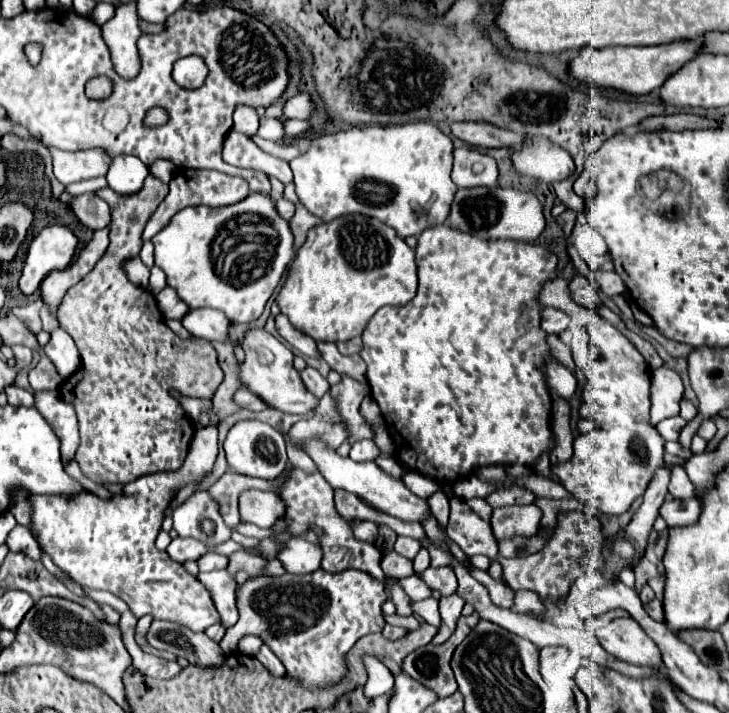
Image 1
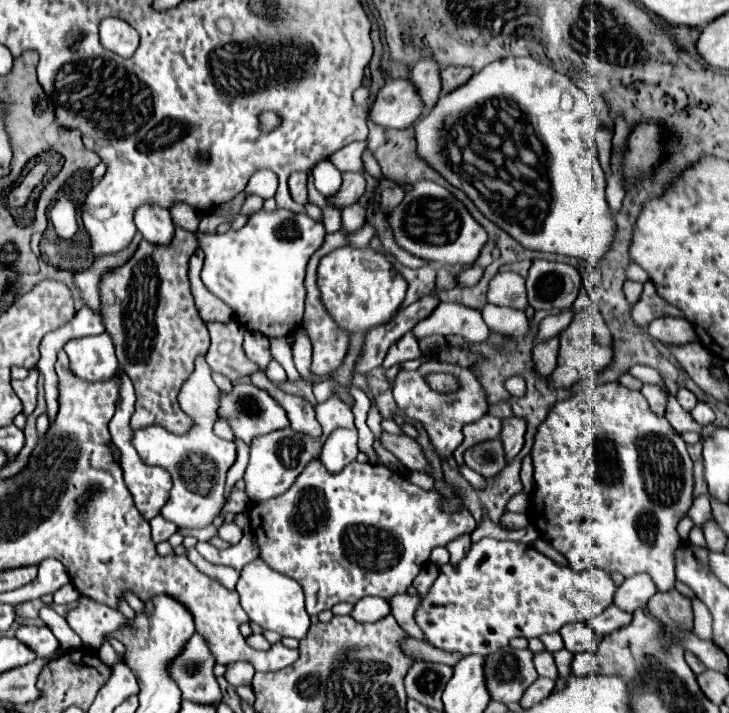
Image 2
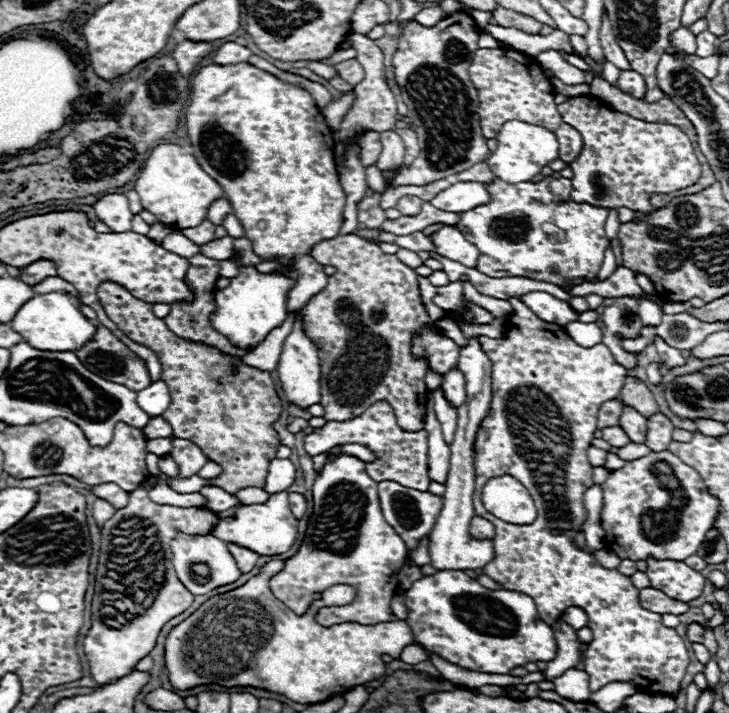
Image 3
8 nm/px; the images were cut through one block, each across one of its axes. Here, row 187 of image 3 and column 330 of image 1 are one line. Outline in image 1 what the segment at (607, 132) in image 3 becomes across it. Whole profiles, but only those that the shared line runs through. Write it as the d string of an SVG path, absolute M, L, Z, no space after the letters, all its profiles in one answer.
M316 570L310 574L284 572L282 576L266 576L266 574L250 576L238 588L238 594L236 594L236 606L240 612L240 620L232 628L226 630L226 636L222 638L220 646L226 654L236 652L236 644L240 642L240 638L254 634L254 636L262 638L264 644L268 644L268 648L282 660L282 664L286 666L286 674L292 680L296 680L298 686L302 686L310 692L326 690L326 688L340 684L346 678L346 674L348 674L346 654L350 652L350 648L362 636L382 632L382 628L386 624L382 604L386 600L390 600L390 594L386 592L384 582L376 580L368 572L360 572L360 570L342 570L336 574Z

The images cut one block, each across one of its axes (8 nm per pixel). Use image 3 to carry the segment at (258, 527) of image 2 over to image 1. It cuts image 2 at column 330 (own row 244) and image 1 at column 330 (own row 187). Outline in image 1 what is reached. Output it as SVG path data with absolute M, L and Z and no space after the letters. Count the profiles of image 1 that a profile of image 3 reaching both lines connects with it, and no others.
M290 468L290 476L286 480L286 486L280 490L280 496L286 504L286 518L290 520L288 532L292 534L302 534L304 530L308 530L308 524L314 522L324 530L324 536L320 538L320 546L324 552L322 558L322 570L328 572L342 572L346 568L354 568L354 570L362 570L368 572L372 576L376 576L378 580L384 580L384 572L380 568L380 550L372 544L364 544L358 542L348 526L348 522L344 522L344 518L336 512L334 508L334 494L332 494L332 486L322 478L322 474L306 474L302 470Z

